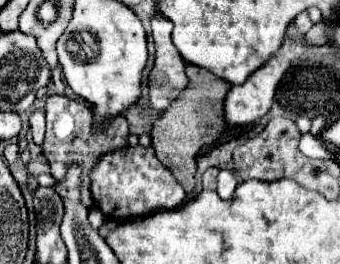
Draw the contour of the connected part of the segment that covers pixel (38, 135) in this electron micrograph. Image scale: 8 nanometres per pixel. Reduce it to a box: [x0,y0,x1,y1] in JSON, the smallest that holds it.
[30,110,45,145]

